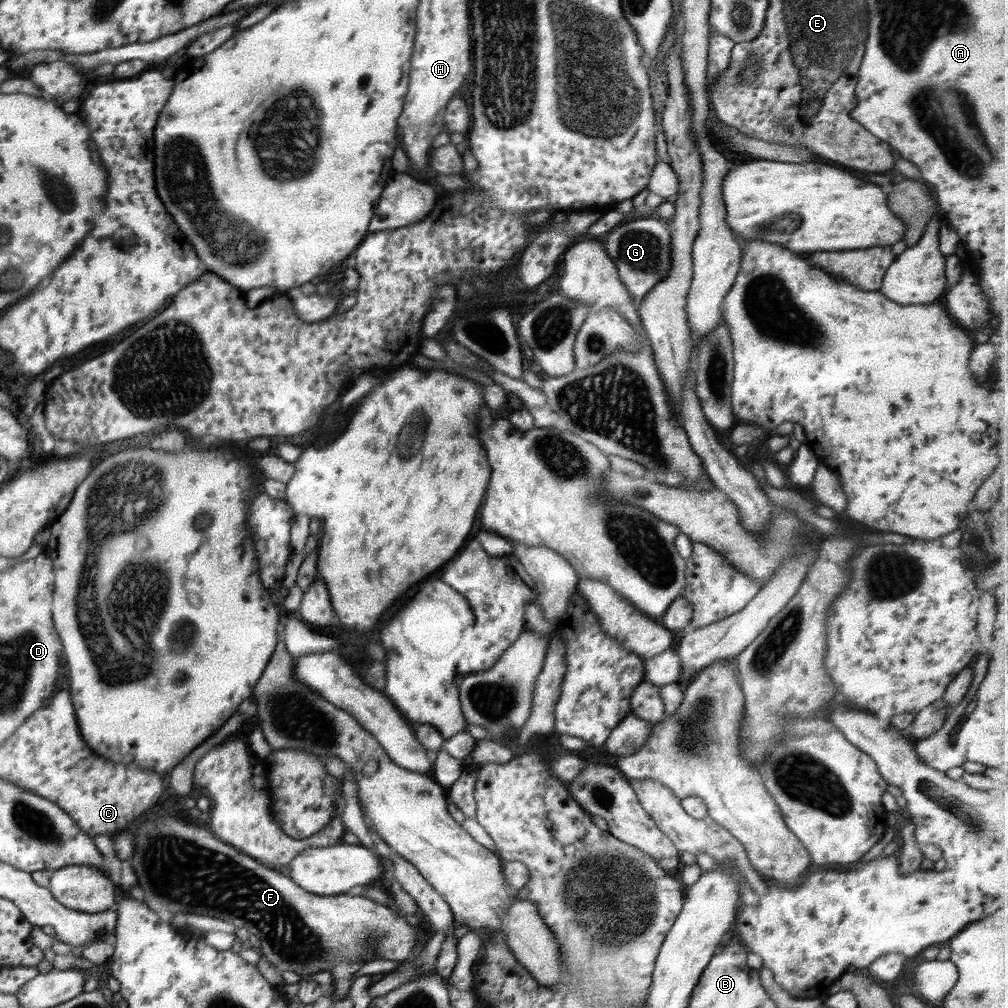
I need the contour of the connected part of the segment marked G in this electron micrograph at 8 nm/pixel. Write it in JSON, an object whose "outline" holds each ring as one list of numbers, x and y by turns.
{"outline":[[632,216,608,232,604,244,616,265,622,285,633,298,643,299,671,267,671,234,668,222,657,216]]}

